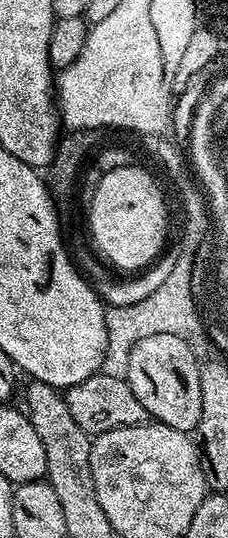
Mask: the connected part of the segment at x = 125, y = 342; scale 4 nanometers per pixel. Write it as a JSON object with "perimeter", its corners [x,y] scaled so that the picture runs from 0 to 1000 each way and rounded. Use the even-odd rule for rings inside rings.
{"perimeter":[[[785,472],[754,507],[737,511],[715,530],[636,558],[531,571],[478,569],[465,574],[461,604],[474,632],[447,677],[447,690],[465,697],[518,697],[522,671],[535,662],[561,656],[601,630],[658,625],[667,619],[772,619],[855,647],[877,645],[890,636],[904,638],[904,613],[851,543],[842,543],[842,506],[860,489],[860,478],[811,478]]]}

